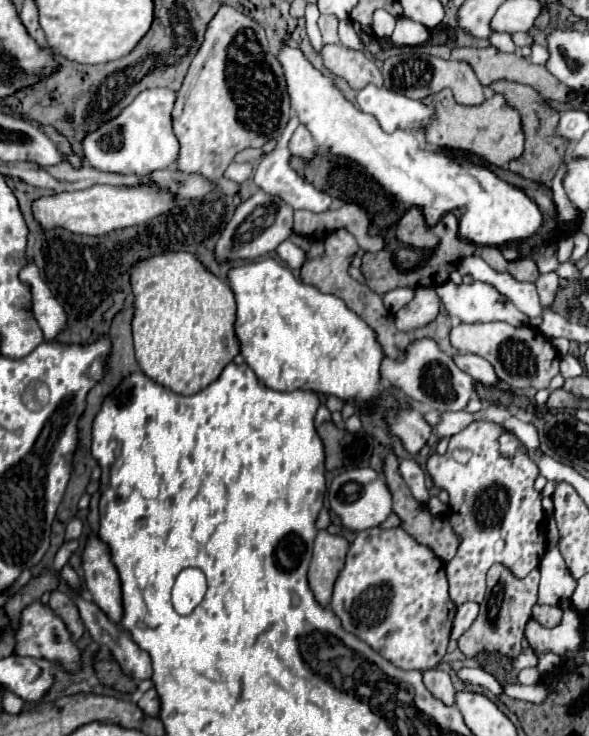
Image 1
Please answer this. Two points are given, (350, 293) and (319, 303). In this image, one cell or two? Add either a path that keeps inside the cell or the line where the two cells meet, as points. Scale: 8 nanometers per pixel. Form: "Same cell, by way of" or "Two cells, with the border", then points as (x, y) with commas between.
Two cells, with the border (303, 281), (307, 285), (316, 286), (323, 293), (338, 296), (352, 312), (355, 312), (362, 319)

